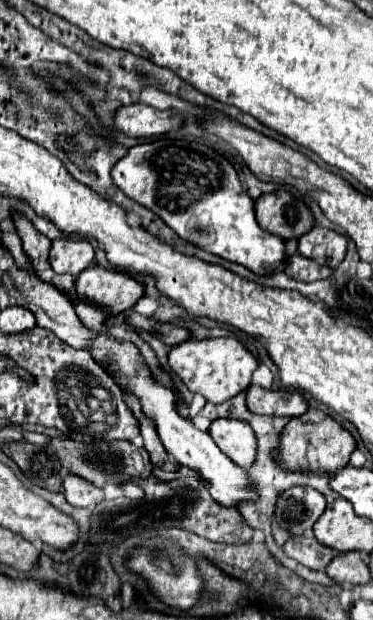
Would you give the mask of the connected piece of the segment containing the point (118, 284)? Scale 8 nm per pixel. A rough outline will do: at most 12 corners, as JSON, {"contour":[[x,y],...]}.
{"contour":[[87,267],[75,281],[79,301],[117,315],[143,285],[123,271]]}

